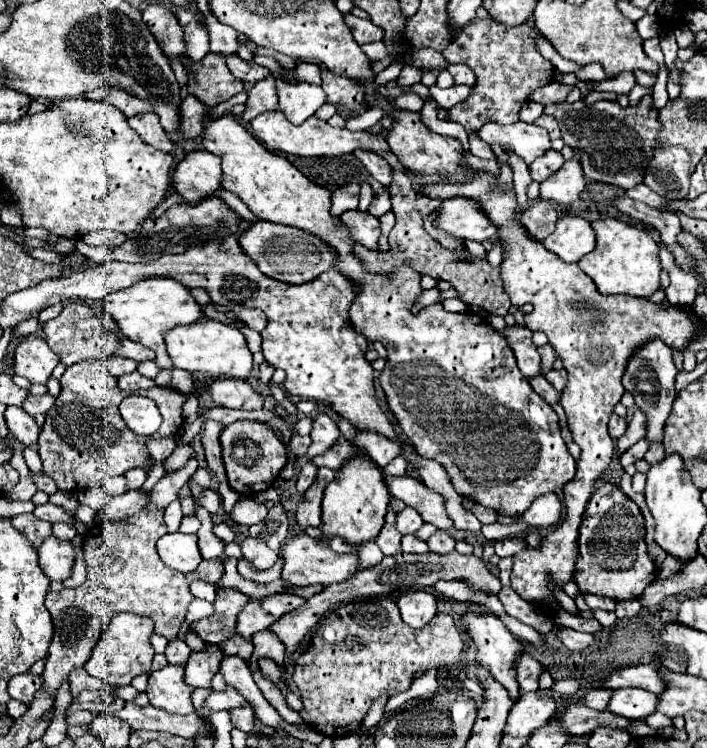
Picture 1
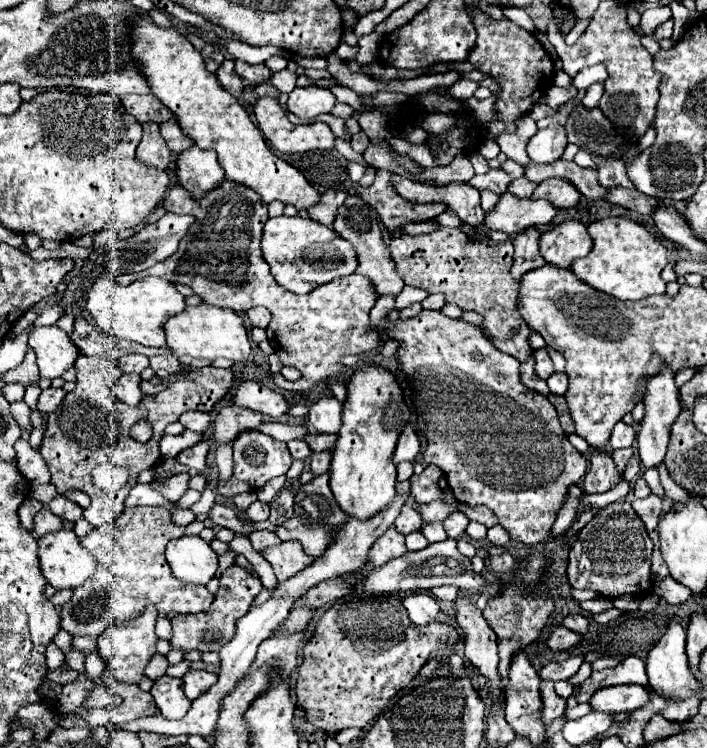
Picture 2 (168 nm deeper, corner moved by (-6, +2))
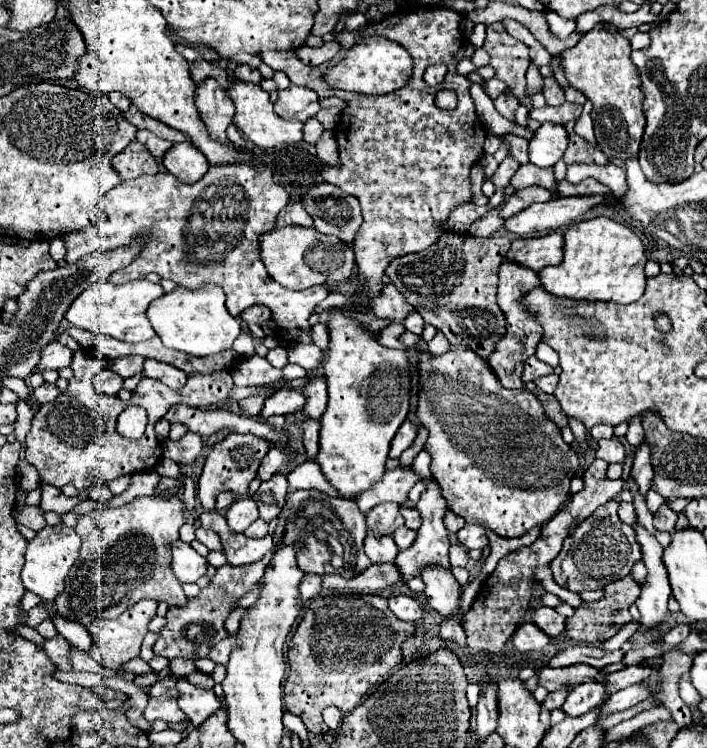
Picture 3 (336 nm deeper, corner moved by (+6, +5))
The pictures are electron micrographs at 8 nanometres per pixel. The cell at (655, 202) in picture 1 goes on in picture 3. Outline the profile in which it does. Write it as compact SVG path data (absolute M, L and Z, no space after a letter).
M569 121L565 125L565 129L570 133L570 143L565 151L563 160L565 163L574 163L574 161L584 161L584 163L606 163L606 155L596 147L596 145L590 145L588 141L580 139L576 133L574 133L574 123L576 121Z

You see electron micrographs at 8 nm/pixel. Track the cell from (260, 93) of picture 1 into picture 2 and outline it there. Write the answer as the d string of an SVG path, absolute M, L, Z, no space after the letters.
M284 68L280 72L274 72L268 82L274 84L274 88L278 88L282 94L290 94L292 88L296 86L296 72L290 72Z

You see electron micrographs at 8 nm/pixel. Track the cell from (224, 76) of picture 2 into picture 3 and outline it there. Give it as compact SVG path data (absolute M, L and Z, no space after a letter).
M206 79L198 85L194 101L202 121L206 123L208 135L214 141L226 143L226 129L234 117L234 107L232 101L228 101L226 91L214 79Z

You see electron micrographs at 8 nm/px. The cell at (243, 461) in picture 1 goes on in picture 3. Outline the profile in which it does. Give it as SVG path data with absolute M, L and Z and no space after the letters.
M228 433L220 443L216 443L206 459L204 471L198 481L198 499L204 511L214 511L216 497L222 491L230 491L234 495L246 495L250 481L256 477L262 457L268 453L270 443L256 435L242 435L242 433Z

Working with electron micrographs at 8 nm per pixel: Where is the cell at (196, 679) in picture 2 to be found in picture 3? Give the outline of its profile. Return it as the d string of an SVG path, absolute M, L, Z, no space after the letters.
M182 679L178 683L178 691L180 691L178 705L188 715L190 723L194 727L200 727L210 715L218 713L218 709L220 709L220 701L216 699L212 689L194 687L192 683L188 683L188 679L186 681Z

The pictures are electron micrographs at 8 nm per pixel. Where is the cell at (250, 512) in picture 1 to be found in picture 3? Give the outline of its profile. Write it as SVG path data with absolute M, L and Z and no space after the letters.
M250 497L236 499L226 511L226 519L228 519L228 527L232 531L244 533L244 529L248 529L258 519L258 507L256 507L254 499L250 499Z

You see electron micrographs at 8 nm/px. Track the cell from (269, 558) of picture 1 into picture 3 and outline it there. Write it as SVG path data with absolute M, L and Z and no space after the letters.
M258 519L258 521L254 521L254 523L244 531L244 535L246 535L246 537L266 537L266 535L268 535L268 523L262 521L262 519Z

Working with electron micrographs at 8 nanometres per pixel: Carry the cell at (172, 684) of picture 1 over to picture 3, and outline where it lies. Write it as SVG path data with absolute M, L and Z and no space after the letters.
M166 675L158 683L152 685L150 689L150 701L148 707L144 709L146 721L156 721L164 719L168 723L180 723L186 719L186 715L178 707L178 689L176 689L178 679L172 675Z

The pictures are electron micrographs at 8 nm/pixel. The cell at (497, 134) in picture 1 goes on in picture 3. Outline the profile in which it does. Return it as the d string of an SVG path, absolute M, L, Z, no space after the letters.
M544 123L534 139L530 139L530 161L538 167L554 167L568 147L568 133L564 125Z

